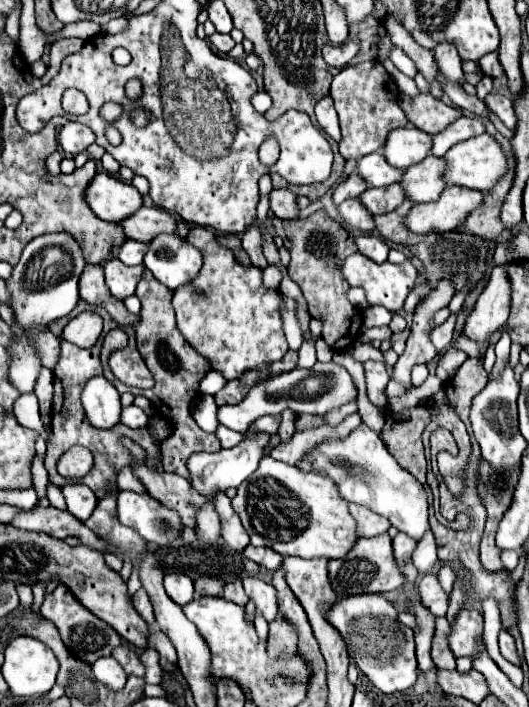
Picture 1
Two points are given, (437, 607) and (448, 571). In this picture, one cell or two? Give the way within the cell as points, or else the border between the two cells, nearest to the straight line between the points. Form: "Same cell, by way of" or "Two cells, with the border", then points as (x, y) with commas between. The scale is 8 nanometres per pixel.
Two cells, with the border (436, 572), (438, 575), (438, 580), (442, 585), (442, 588), (444, 588), (444, 590), (449, 595)

